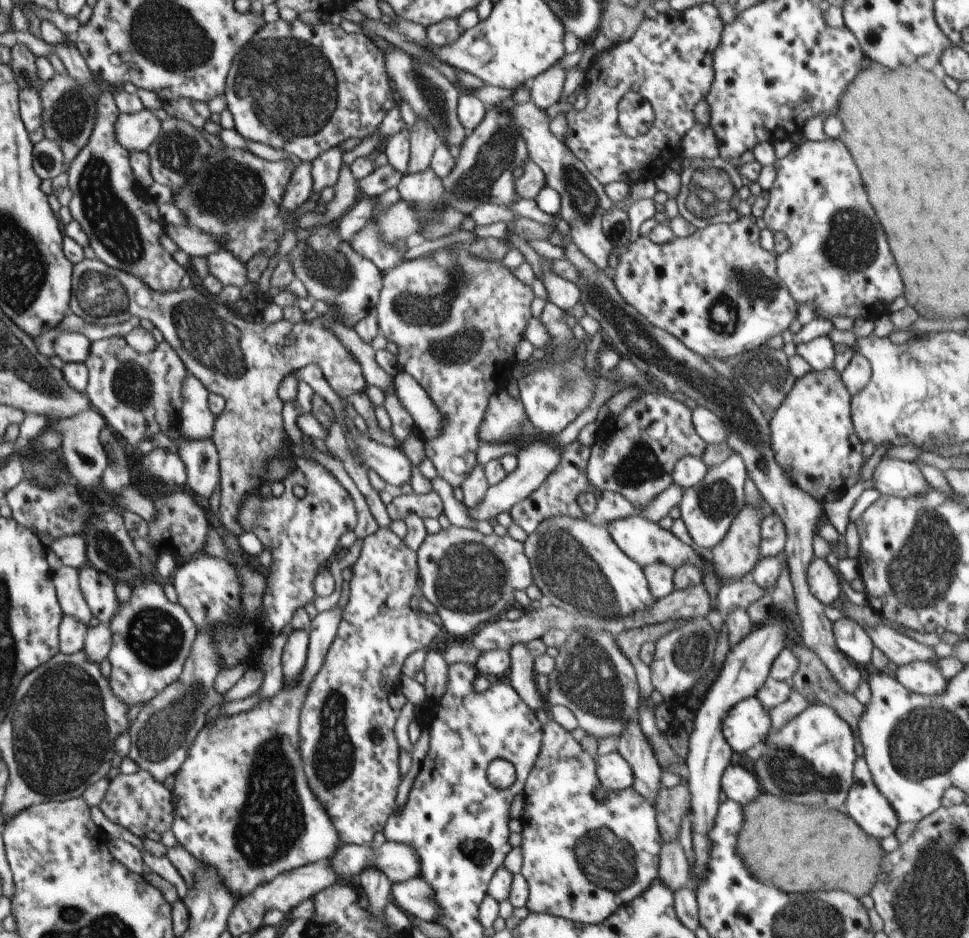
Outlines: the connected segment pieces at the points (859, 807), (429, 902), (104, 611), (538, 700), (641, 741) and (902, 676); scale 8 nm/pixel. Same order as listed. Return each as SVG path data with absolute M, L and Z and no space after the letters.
M860 755L853 766L853 783L850 787L845 808L864 832L882 840L899 828L898 815L888 799L873 783L866 759Z
M420 877L393 883L390 898L408 916L428 922L435 922L443 909L436 900L435 888Z
M94 567L79 569L83 597L91 613L104 625L110 624L121 608L112 579L108 573L102 574Z
M516 643L509 650L511 656L510 684L534 712L547 710L548 704L541 697L535 679L535 658L532 657L526 645L527 643Z
M639 718L636 721L632 721L626 726L626 730L623 735L617 740L617 751L628 761L633 772L633 787L638 794L641 794L643 798L647 798L652 803L656 802L657 796L660 790L660 775L661 768L659 762L651 749L651 746L647 743L645 736L642 732L641 725L639 724Z
M937 660L912 661L900 665L894 674L908 690L921 695L937 695L946 691L947 680L940 673Z

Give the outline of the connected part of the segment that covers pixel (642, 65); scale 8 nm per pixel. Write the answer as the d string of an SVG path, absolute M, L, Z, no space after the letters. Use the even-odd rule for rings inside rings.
M713 3L693 6L676 12L670 9L654 19L645 18L630 40L618 43L612 49L597 53L585 70L587 105L582 110L572 108L564 114L567 133L563 143L579 158L588 170L604 185L623 180L628 184L643 179L654 179L670 166L680 155L684 135L696 124L695 106L701 98L706 98L715 77L713 67L714 51L719 47L723 22ZM627 92L642 95L652 105L655 119L643 134L632 138L625 134L618 122L618 105Z

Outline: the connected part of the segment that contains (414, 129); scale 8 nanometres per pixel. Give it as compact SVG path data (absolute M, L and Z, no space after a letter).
M416 117L410 127L411 147L408 173L417 173L430 167L436 147L442 142L437 130L422 117Z

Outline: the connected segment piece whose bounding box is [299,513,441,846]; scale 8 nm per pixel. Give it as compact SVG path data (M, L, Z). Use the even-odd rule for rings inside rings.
M410 513L404 518L404 522L407 524L407 535L404 538L396 536L396 533L392 532L390 527L380 527L377 531L370 530L370 534L364 538L360 557L350 567L347 574L350 584L350 596L347 606L343 610L341 623L337 628L336 638L330 645L320 672L318 672L316 678L313 678L313 681L307 690L307 695L305 696L305 701L299 716L299 749L310 788L321 800L321 803L327 808L328 814L331 816L332 822L335 824L342 842L352 843L353 845L370 846L374 834L385 828L388 818L390 818L390 815L397 809L396 793L398 792L398 786L400 786L400 782L402 782L403 779L403 776L400 775L400 768L398 767L398 758L400 758L398 742L394 735L394 724L396 724L396 718L398 718L399 712L390 707L388 696L398 689L397 682L402 674L401 670L404 660L406 660L412 652L422 649L428 650L432 640L434 640L436 636L438 637L438 634L441 632L441 626L434 617L427 616L419 611L416 607L416 599L414 597L416 590L419 588L417 550L428 535L426 533L426 527L424 527L424 521L422 521L417 514Z

